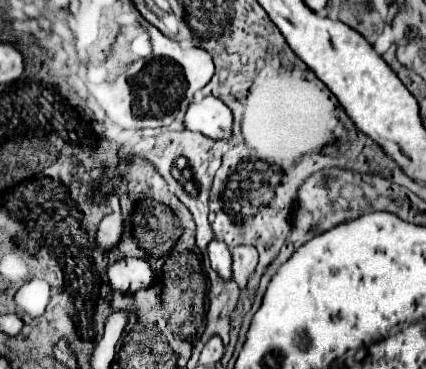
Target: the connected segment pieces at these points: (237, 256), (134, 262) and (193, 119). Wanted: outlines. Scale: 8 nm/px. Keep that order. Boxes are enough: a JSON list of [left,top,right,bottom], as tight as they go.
[[233,245,257,289],[107,257,153,295],[183,97,233,139]]

